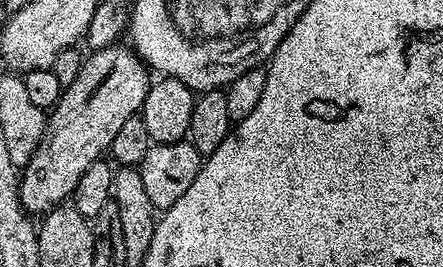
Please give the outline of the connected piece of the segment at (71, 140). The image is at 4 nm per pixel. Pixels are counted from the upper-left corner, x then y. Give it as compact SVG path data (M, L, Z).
M113 45L110 47L103 47L101 51L92 51L89 54L89 59L87 56L86 61L81 62L80 72L78 77L73 83L67 84L63 93L60 94L60 100L57 101L54 110L51 112L52 120L47 120L46 123L46 135L48 131L48 140L41 142L37 146L36 150L32 152L30 158L27 160L26 166L28 168L23 168L22 174L20 175L20 204L24 206L25 211L29 213L35 213L35 211L40 211L39 213L47 213L52 210L53 207L59 207L71 196L72 190L78 185L78 181L82 181L82 173L86 173L86 169L90 169L90 165L95 161L95 159L101 158L111 148L114 137L118 137L118 133L122 129L122 125L126 125L126 121L137 118L141 114L144 102L148 96L148 91L150 88L150 76L149 68L146 66L143 59L136 54L135 50L131 46L125 45L125 47L120 47L121 45Z

